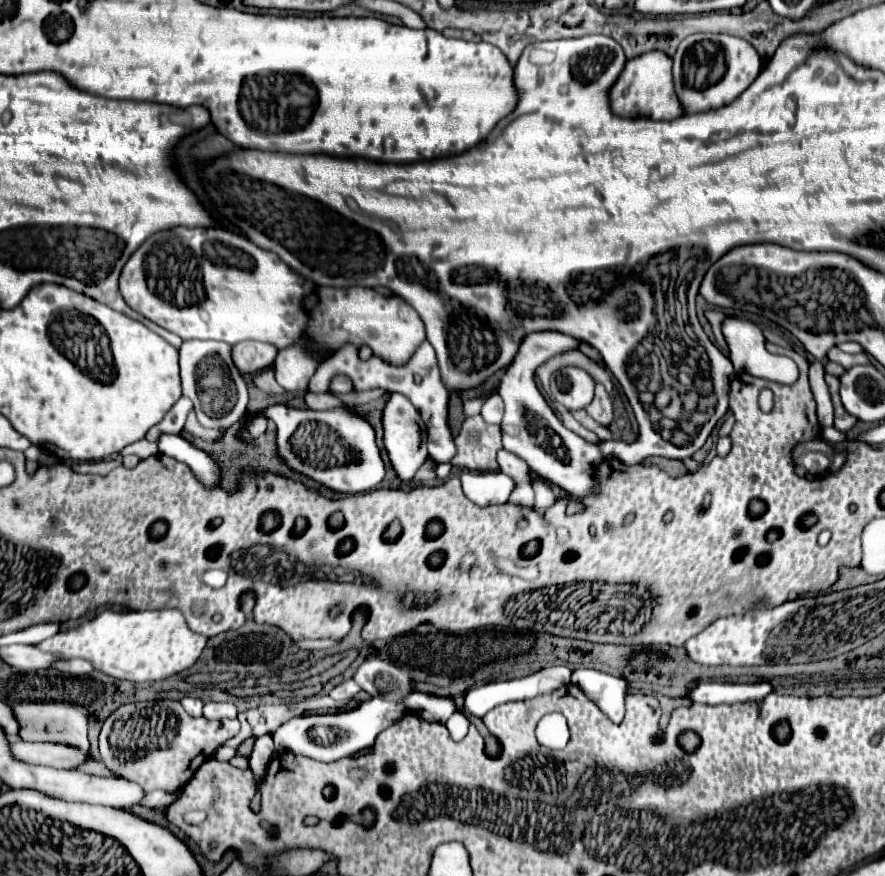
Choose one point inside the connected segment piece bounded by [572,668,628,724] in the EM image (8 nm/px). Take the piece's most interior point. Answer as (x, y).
(608, 692)

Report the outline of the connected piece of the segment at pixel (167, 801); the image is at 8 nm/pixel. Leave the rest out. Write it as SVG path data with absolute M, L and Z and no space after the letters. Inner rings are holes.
M155 790L145 793L143 799L140 802L141 806L147 808L164 807L168 808L172 805L178 798L180 798L182 791L178 790L173 794L168 794L161 790Z

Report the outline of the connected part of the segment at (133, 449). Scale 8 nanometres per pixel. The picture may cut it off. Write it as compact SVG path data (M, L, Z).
M140 440L140 442L134 442L134 444L126 446L120 454L122 454L122 456L136 454L138 458L148 458L148 456L158 454L158 446L156 446L156 442L146 442L146 440Z

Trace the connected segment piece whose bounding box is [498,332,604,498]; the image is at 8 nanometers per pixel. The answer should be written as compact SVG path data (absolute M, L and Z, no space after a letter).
M532 332L524 338L514 362L504 372L498 394L502 396L506 404L504 420L502 420L502 436L506 450L512 450L520 458L526 458L528 466L532 466L532 472L550 482L552 486L560 486L566 494L576 498L588 498L594 496L598 490L596 468L604 460L598 444L590 444L572 430L564 428L562 422L556 418L552 408L546 404L544 396L536 388L534 382L534 370L544 364L548 358L558 356L562 352L578 350L580 342L558 334L558 332Z

